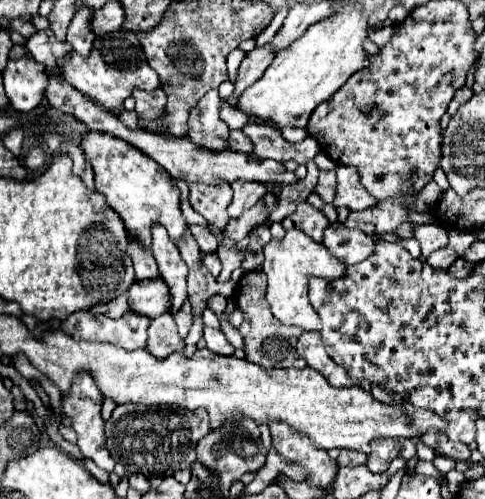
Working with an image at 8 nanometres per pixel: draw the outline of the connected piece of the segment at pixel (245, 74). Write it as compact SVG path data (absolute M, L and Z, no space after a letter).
M269 43L263 45L263 47L257 47L253 49L251 53L247 53L247 57L243 59L241 67L239 67L239 75L237 75L237 81L235 81L235 93L227 99L229 105L235 103L235 99L251 85L255 83L257 77L261 77L265 73L265 69L273 63L273 57L275 53L271 51Z

